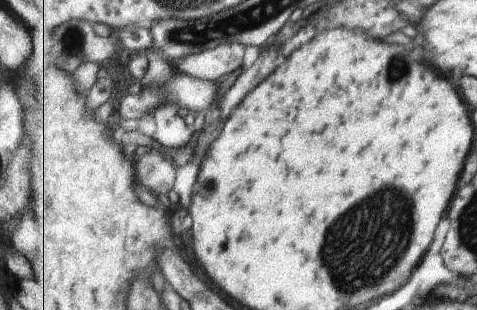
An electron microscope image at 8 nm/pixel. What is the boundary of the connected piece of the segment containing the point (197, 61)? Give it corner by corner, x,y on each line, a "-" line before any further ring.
229,43
216,49
193,53
171,64
175,70
192,77
208,81
219,80
221,76
246,66
246,48
241,43

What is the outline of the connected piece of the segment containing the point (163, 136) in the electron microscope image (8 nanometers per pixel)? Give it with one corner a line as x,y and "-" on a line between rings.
163,101
154,110
153,120
156,123
154,138
166,151
189,144
195,134
193,128
187,126
187,122
177,114
179,107
179,103

